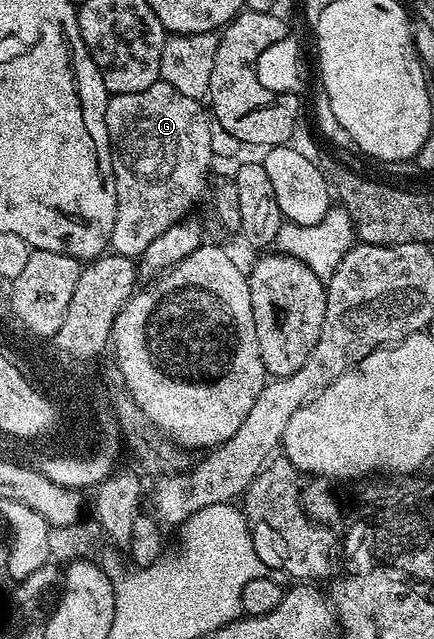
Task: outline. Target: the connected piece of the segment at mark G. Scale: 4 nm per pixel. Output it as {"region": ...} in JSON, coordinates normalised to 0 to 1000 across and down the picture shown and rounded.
{"region":[[[371,125],[332,144],[247,152],[244,199],[267,282],[267,344],[251,383],[260,396],[316,405],[369,363],[431,340],[465,302],[477,302],[475,264],[495,252],[486,189],[459,155],[424,150]]]}

